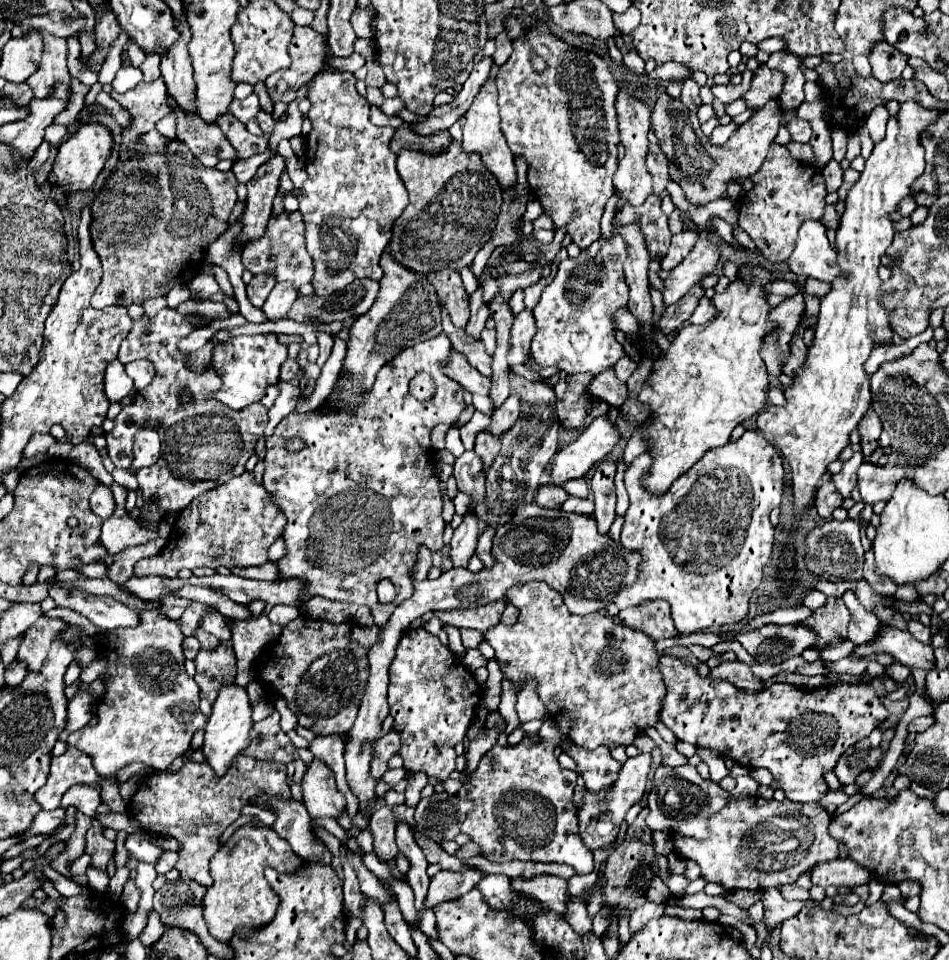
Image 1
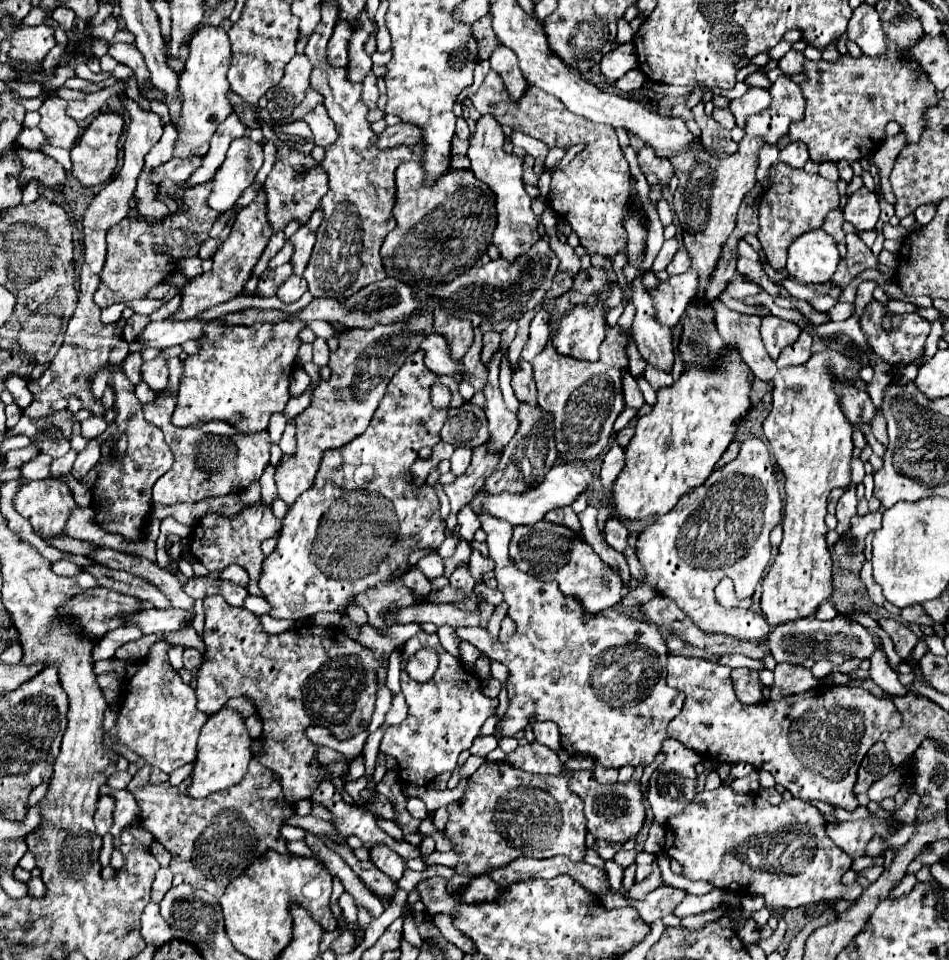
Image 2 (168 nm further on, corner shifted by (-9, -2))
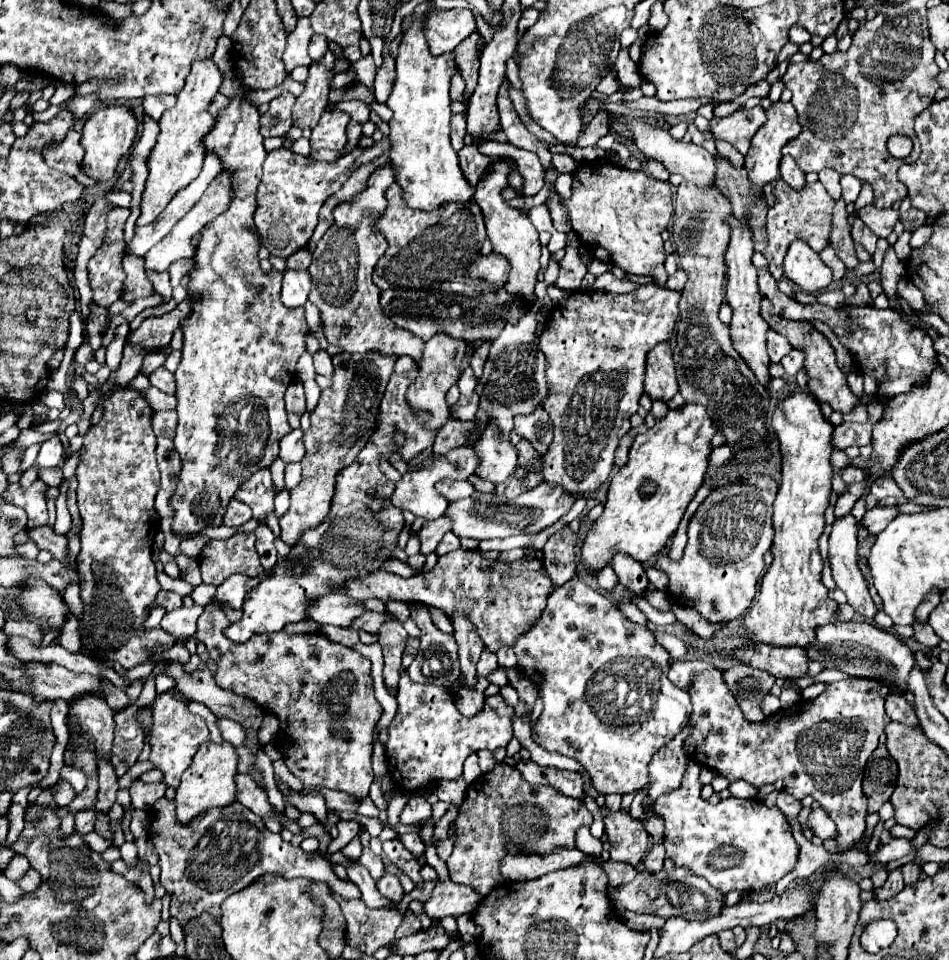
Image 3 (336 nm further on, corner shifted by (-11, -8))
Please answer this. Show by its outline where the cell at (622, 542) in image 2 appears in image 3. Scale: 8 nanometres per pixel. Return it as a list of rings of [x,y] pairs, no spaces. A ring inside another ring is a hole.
[[[616,553],[612,557],[612,567],[614,567],[620,583],[626,587],[632,587],[632,591],[636,591],[638,595],[642,595],[640,591],[644,591],[648,587],[648,577],[644,573],[642,563],[632,559],[630,555],[626,555],[626,553],[618,555]]]

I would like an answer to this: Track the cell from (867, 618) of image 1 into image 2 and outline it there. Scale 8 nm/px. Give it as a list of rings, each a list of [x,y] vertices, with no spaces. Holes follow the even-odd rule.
[[[874,635],[874,641],[876,641],[876,651],[870,657],[870,661],[872,661],[870,677],[872,677],[872,681],[878,687],[882,687],[882,691],[886,691],[888,695],[892,695],[892,697],[904,697],[908,693],[908,689],[898,681],[898,675],[888,665],[886,655],[882,651],[882,645],[880,645],[880,639],[876,635]]]

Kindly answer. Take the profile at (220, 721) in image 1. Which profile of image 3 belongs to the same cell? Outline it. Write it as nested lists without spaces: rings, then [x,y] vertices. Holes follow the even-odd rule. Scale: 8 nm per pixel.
[[[204,743],[194,755],[192,765],[184,771],[180,787],[176,789],[176,813],[182,823],[190,823],[192,817],[200,815],[210,807],[224,807],[236,801],[236,775],[238,775],[238,753],[232,743]]]

